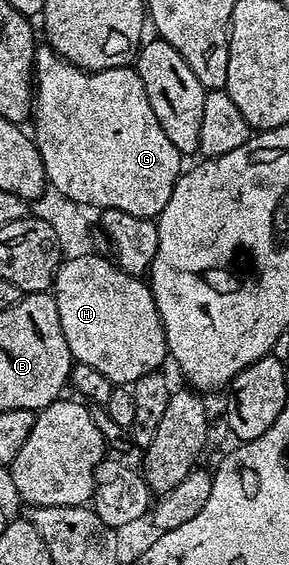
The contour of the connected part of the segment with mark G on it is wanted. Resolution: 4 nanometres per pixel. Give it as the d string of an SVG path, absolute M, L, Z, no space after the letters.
M44 44L36 51L36 58L32 62L34 71L34 123L36 134L34 141L38 152L42 156L44 171L48 177L48 186L58 191L70 200L78 200L78 204L90 204L101 211L121 210L130 212L130 216L142 216L153 220L159 218L162 208L166 208L166 200L170 200L170 192L174 192L174 184L182 173L182 155L174 144L162 132L162 124L158 124L158 116L154 116L154 108L150 108L150 100L146 100L146 88L138 76L138 72L131 65L110 68L109 70L83 70L52 51L51 46Z

